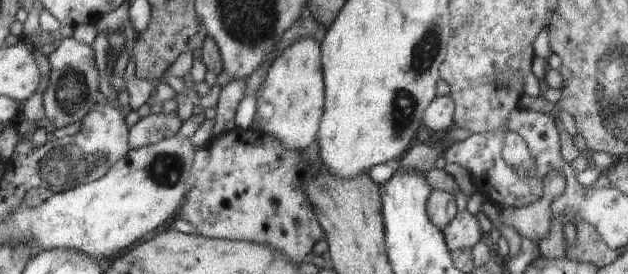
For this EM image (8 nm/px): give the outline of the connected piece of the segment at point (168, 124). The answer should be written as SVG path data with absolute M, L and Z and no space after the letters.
M164 111L141 117L134 126L129 127L129 148L133 150L151 146L160 140L176 136L182 124L178 114L171 115Z

